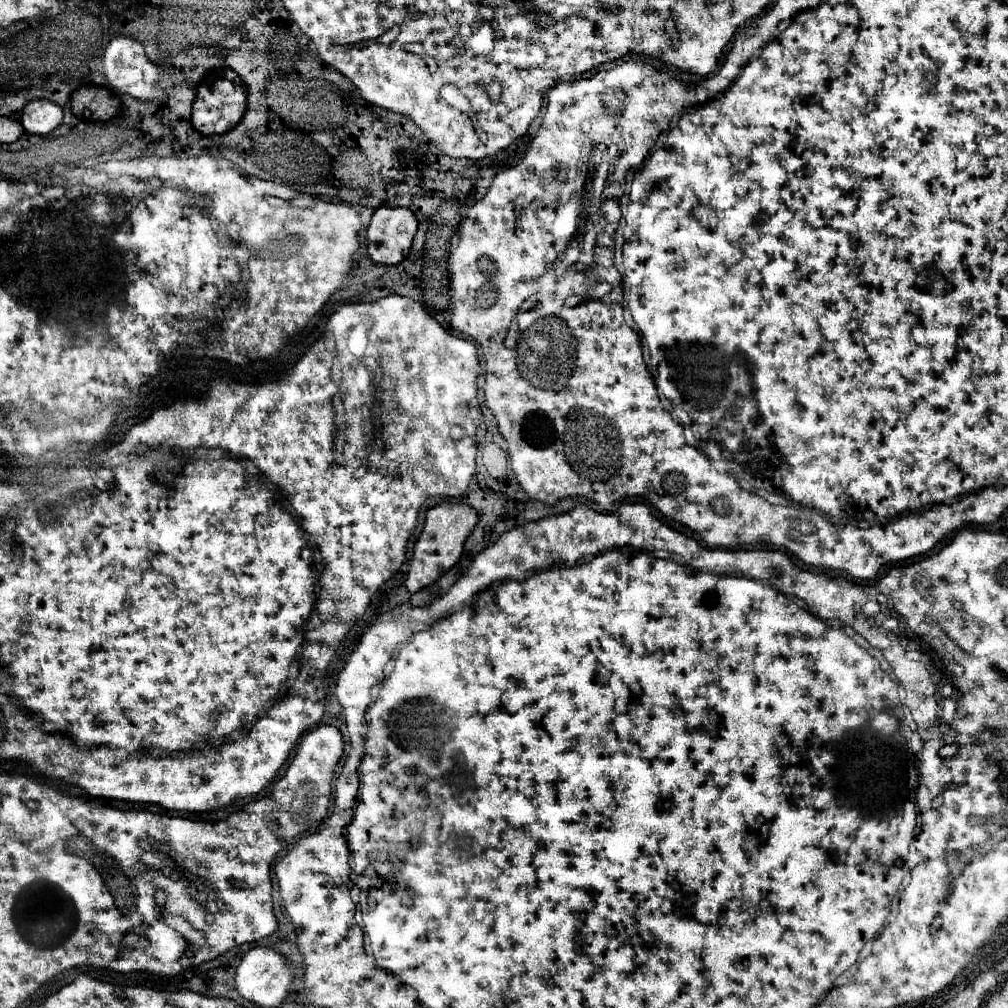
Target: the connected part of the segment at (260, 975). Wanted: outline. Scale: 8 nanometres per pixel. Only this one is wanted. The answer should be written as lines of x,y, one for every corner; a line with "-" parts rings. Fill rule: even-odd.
253,947
245,953
237,967
235,985
241,997
257,1003
259,1007
277,1007
289,993
289,985
293,981
293,969
285,955
269,949
269,947

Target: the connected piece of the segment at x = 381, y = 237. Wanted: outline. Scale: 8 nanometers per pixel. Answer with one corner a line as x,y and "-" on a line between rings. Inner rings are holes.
379,207
375,209
367,227
367,255
379,265
401,263
417,231
415,215
405,207

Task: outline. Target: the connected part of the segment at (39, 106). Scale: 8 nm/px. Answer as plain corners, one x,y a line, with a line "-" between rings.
47,99
31,101
21,115
21,125
27,133
47,135
63,123
63,109

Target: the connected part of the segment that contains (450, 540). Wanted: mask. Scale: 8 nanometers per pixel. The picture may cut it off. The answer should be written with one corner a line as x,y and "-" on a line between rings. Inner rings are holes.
441,503
427,511
425,527
415,541
415,549
409,565
409,577
405,581
411,593
435,583
447,569
451,569
461,559
463,543
473,531
475,523
477,523
477,511
465,503

